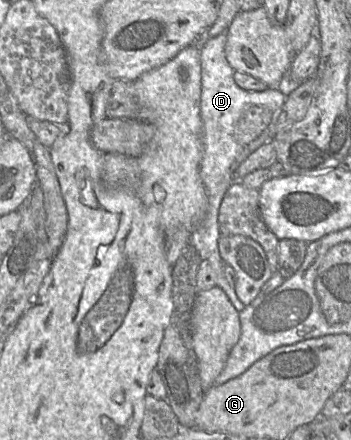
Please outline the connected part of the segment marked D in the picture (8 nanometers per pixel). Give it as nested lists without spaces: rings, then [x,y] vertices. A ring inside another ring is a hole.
[[[224,31],[215,37],[207,39],[201,47],[201,86],[202,86],[202,91],[201,91],[201,101],[200,101],[200,115],[201,115],[201,119],[203,121],[203,153],[202,153],[201,163],[200,163],[200,176],[201,176],[203,185],[205,187],[207,193],[210,193],[212,188],[218,188],[218,185],[221,183],[221,181],[223,180],[225,175],[233,175],[233,180],[234,180],[235,170],[237,169],[239,164],[241,162],[243,162],[249,156],[248,148],[243,147],[234,138],[234,127],[235,127],[235,124],[236,124],[237,120],[239,119],[241,113],[246,108],[248,108],[252,105],[266,107],[274,113],[275,111],[282,108],[282,106],[286,100],[286,96],[279,90],[278,87],[268,87],[264,91],[248,91],[248,90],[245,90],[245,89],[242,89],[241,87],[239,87],[236,84],[234,77],[233,77],[234,69],[230,66],[230,64],[228,63],[228,61],[226,59],[226,56],[225,56],[226,41],[227,41],[227,31]]]

